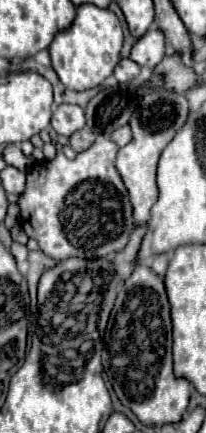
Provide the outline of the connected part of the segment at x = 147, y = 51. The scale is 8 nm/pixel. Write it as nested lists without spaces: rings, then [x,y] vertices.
[[[153,25],[131,49],[131,59],[141,67],[153,69],[165,55],[165,35]]]

